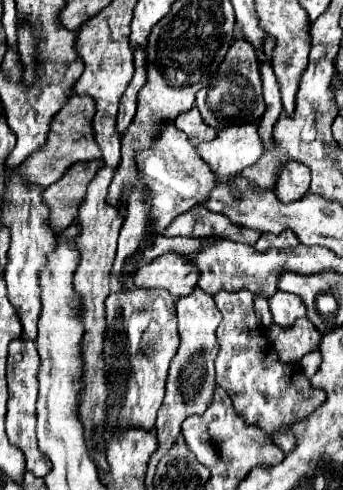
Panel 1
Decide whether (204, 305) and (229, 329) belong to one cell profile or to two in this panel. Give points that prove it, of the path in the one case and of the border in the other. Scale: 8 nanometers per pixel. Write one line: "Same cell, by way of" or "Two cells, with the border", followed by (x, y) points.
Two cells, with the border (214, 296), (215, 303), (222, 313), (222, 321), (216, 330), (217, 341), (219, 342), (219, 352), (215, 359), (216, 386)

